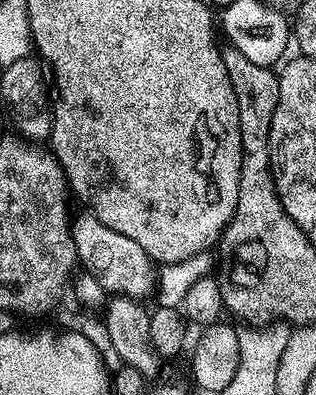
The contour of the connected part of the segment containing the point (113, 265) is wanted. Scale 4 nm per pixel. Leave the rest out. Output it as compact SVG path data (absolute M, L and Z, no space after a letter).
M89 212L74 219L71 235L75 241L75 257L78 265L88 274L96 278L101 288L111 296L138 298L147 300L152 297L157 286L157 266L151 257L129 236L121 236L121 232L113 232L113 228L105 228L101 220L97 220Z

